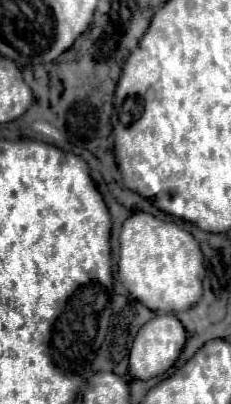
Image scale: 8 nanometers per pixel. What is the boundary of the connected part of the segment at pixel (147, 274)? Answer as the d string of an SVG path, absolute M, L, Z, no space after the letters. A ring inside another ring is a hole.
M133 212L121 226L119 234L119 282L147 308L189 308L201 298L201 276L203 276L203 254L199 242L191 232L179 228L175 222L165 222L149 212Z

